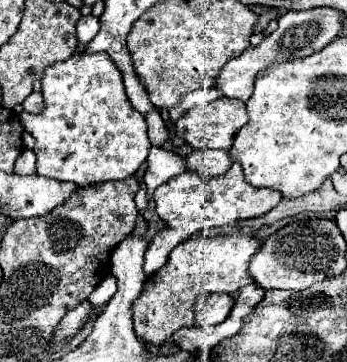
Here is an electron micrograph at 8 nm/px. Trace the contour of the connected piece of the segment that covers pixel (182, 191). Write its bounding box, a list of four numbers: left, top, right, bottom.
[153,161,283,243]

